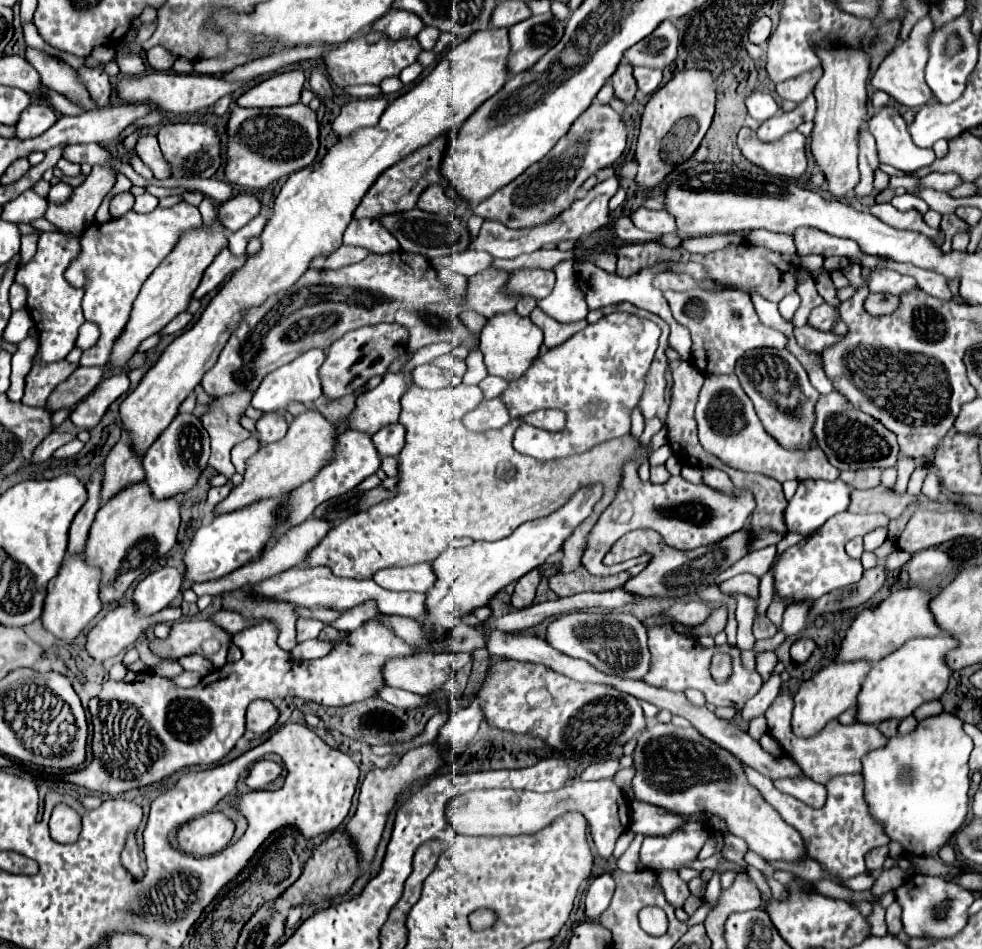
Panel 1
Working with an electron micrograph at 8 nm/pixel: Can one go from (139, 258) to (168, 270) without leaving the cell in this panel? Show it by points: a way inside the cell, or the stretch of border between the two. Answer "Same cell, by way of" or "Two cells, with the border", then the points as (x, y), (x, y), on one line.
Two cells, with the border (130, 314), (132, 304), (139, 294), (140, 288), (150, 277), (150, 274), (166, 259), (166, 256), (172, 252), (175, 245), (187, 231), (202, 227)

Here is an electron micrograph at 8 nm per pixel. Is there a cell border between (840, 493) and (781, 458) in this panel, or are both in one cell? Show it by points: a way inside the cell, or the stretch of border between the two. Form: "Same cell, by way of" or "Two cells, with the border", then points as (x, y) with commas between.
Two cells, with the border (799, 483), (809, 479), (825, 480), (828, 482), (833, 482), (834, 480), (839, 479)

